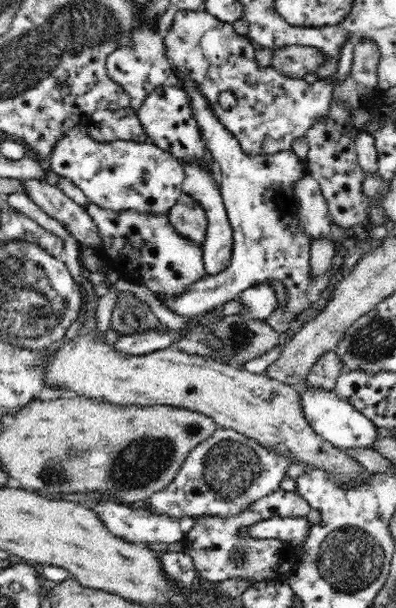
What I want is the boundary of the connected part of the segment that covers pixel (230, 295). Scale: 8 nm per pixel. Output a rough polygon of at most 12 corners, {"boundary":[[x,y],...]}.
{"boundary":[[177,71],[220,170],[230,265],[174,304],[199,316],[281,280],[295,318],[329,284],[309,282],[299,219],[305,160],[242,149]]}

